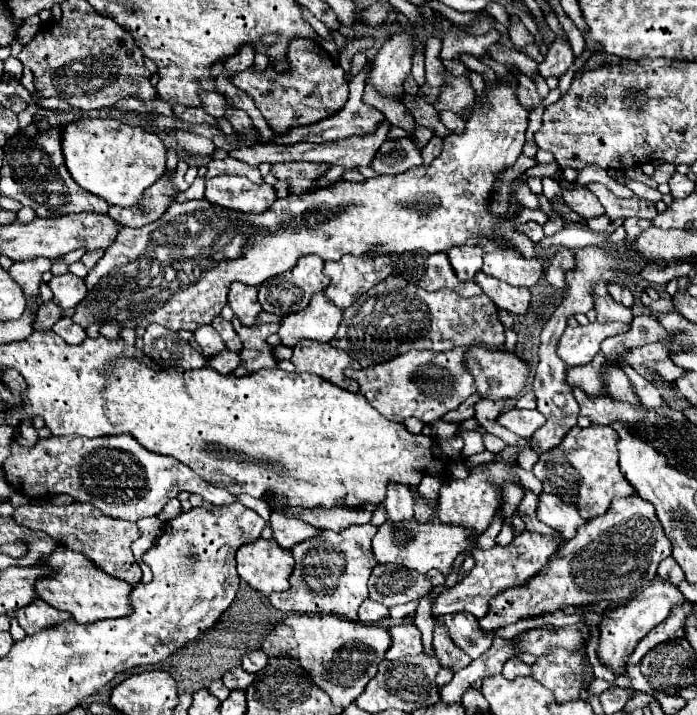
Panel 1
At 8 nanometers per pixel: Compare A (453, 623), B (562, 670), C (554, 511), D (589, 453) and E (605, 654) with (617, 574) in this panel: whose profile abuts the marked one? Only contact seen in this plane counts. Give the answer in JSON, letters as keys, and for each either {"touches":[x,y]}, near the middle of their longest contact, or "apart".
{"A":{"touches":[482,629]},"B":"apart","C":{"touches":[576,532]},"D":{"touches":[610,505]},"E":{"touches":[635,595]}}

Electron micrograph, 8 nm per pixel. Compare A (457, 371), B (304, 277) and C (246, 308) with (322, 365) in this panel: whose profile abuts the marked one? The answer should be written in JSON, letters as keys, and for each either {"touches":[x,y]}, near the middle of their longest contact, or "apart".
{"A":{"touches":[358,385]},"B":"apart","C":"apart"}

